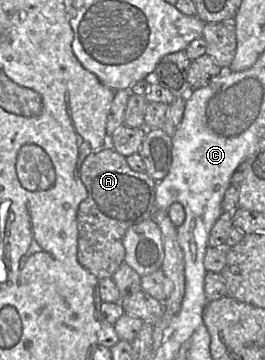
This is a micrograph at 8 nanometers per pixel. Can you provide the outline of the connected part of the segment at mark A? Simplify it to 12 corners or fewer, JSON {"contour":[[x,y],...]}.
{"contour":[[111,146],[80,167],[77,258],[100,279],[127,230],[156,212],[157,181]]}

